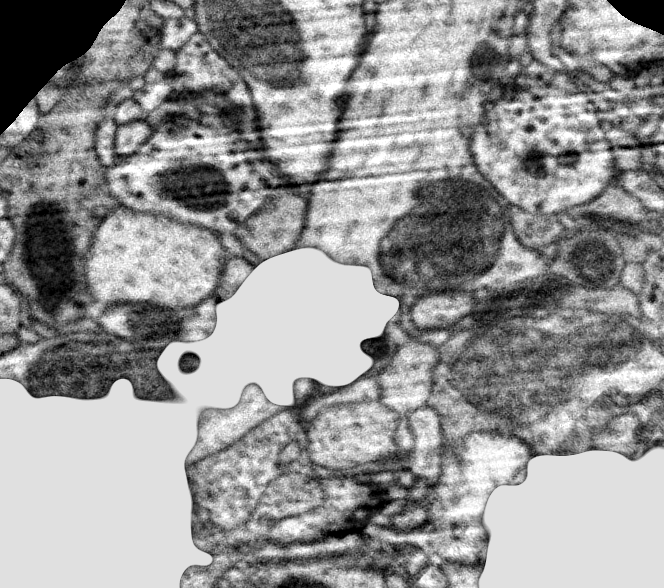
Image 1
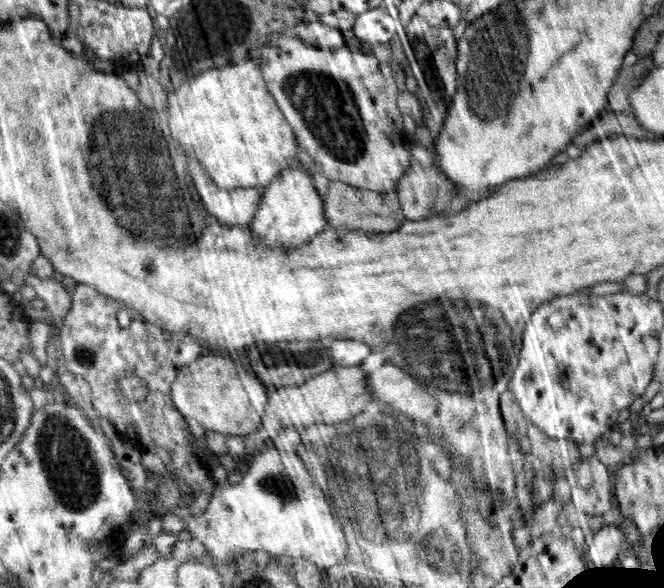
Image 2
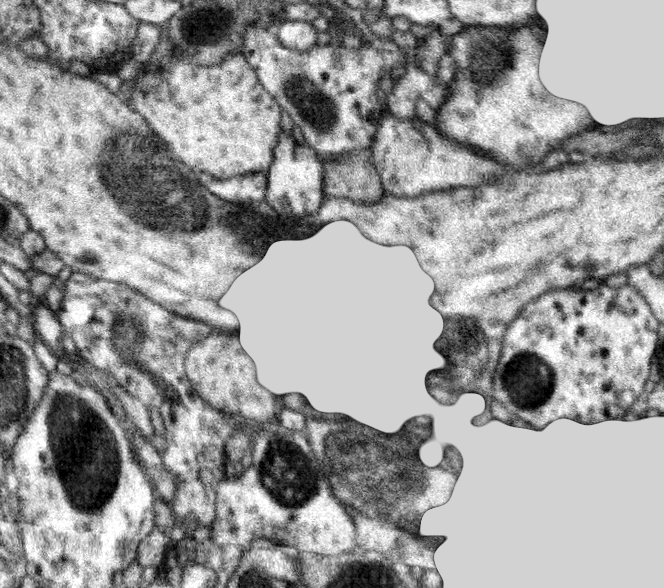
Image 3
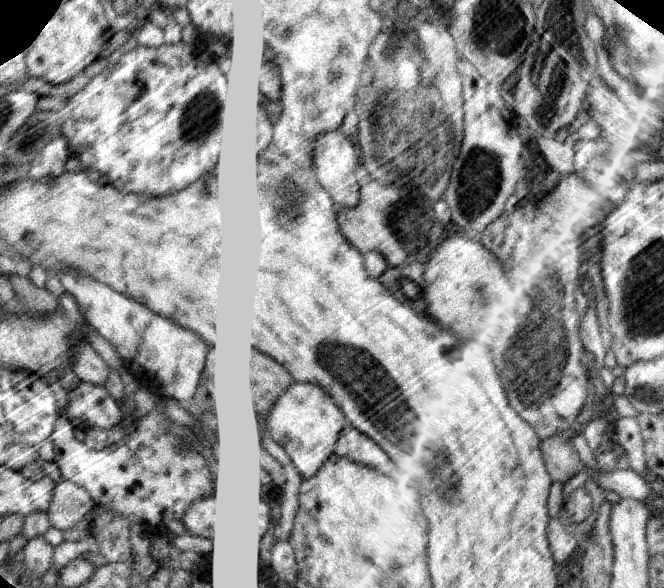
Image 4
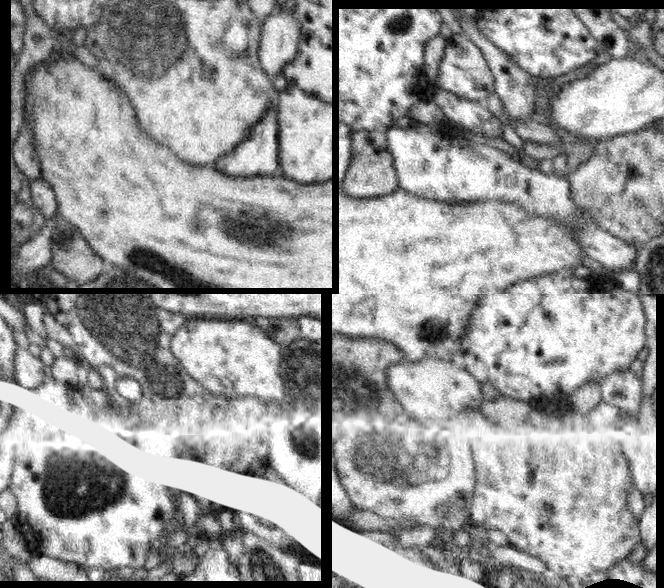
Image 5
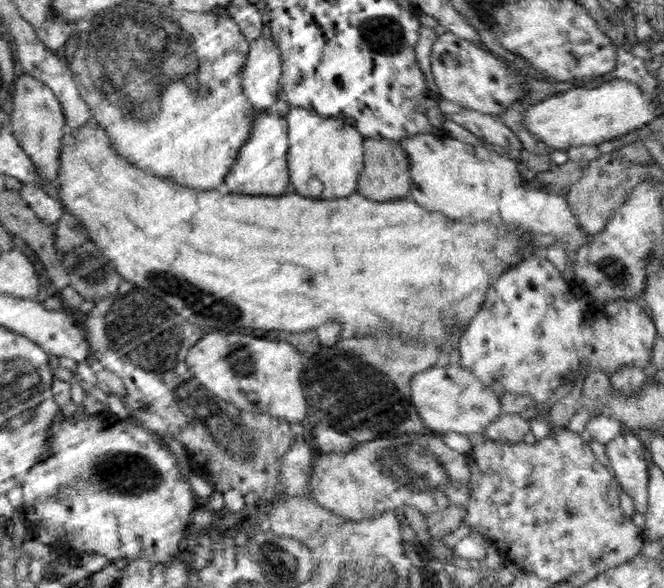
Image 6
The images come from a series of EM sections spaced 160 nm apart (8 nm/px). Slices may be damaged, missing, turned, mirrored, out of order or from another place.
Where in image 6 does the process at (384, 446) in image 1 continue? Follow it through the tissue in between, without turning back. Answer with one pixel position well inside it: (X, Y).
(260, 375)

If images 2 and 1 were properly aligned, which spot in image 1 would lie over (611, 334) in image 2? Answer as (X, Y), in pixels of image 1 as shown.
(531, 103)

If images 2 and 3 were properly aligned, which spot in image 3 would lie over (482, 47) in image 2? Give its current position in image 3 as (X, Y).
(477, 39)

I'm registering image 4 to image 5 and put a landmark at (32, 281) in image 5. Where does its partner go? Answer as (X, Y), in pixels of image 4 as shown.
(598, 452)

